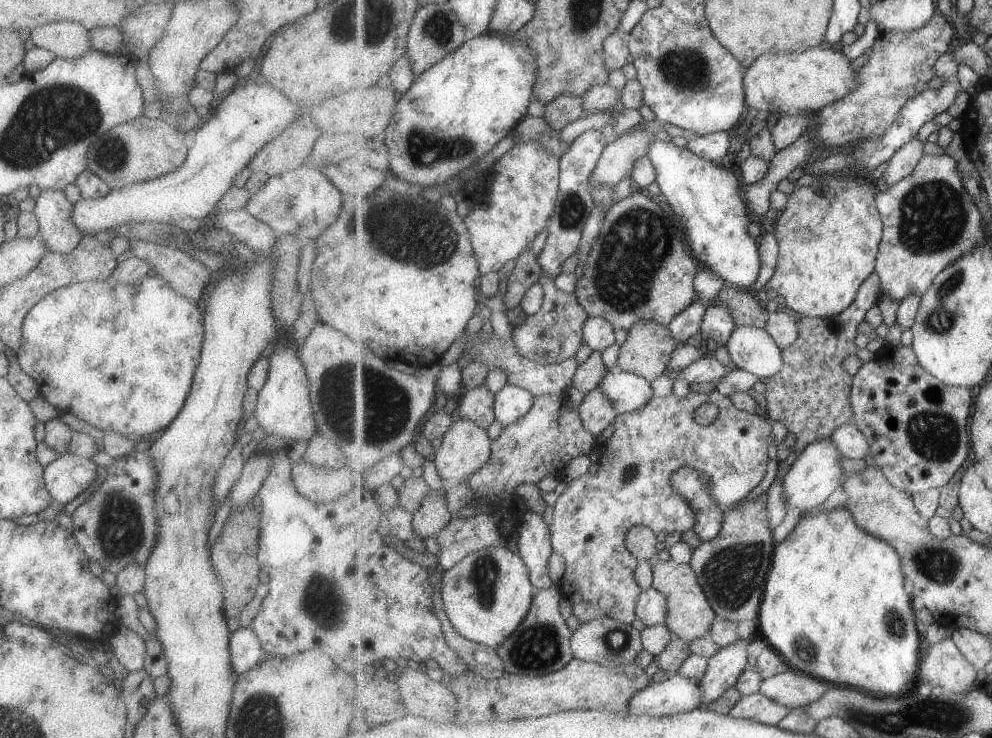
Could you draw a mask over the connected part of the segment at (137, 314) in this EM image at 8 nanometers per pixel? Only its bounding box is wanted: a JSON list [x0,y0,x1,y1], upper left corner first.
[15,272,204,440]

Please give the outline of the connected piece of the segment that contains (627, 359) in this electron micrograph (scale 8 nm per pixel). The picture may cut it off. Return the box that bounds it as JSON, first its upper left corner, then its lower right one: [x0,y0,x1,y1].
[618,320,678,382]

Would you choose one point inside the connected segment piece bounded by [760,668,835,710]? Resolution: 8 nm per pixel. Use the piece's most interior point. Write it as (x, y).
(792, 689)

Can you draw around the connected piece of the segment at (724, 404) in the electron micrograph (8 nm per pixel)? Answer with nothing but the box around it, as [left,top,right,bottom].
[551,390,776,624]

